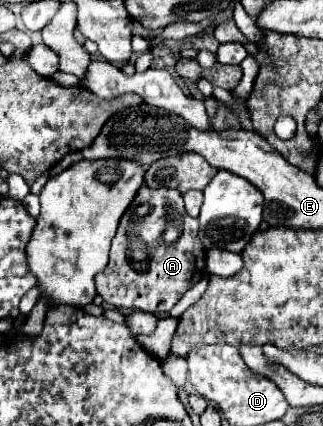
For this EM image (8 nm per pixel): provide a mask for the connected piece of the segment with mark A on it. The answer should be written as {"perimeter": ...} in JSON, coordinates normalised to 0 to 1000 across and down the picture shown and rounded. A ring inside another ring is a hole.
{"perimeter":[[[443,437],[418,479],[375,507],[356,559],[344,563],[337,620],[294,648],[300,690],[319,709],[387,723],[443,728],[467,737],[517,737],[554,700],[604,671],[635,643],[635,582],[610,554],[616,521],[573,498],[573,554],[548,554],[536,573],[511,573],[505,545],[529,507],[567,507],[567,455],[523,441]],[[412,596],[449,596],[443,610],[418,610]]]}

